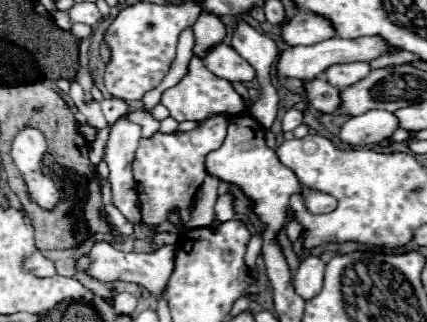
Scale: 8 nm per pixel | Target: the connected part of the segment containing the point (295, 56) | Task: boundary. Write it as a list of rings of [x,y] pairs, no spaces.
[[[369,36],[369,38],[361,38],[361,40],[329,38],[329,40],[313,44],[313,46],[295,46],[295,48],[289,48],[289,50],[281,52],[277,70],[279,70],[279,76],[283,76],[283,78],[313,80],[313,78],[317,78],[319,74],[323,74],[327,68],[331,68],[335,64],[371,62],[371,60],[379,58],[381,54],[389,54],[389,52],[397,52],[397,50],[399,48],[389,48],[389,44],[381,44],[381,40],[377,40],[377,36]]]

